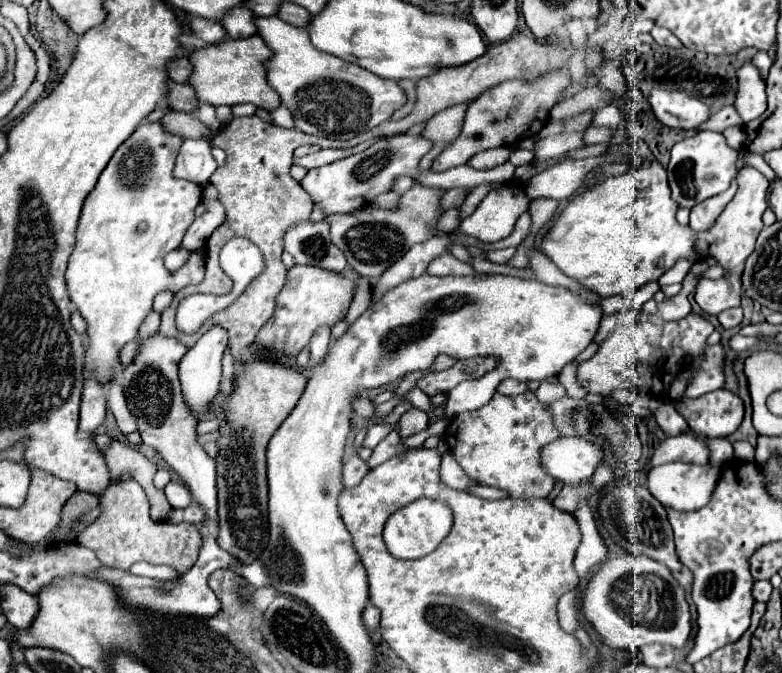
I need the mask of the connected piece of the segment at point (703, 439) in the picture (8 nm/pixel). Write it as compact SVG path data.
M712 391L702 395L700 399L692 399L688 403L680 401L676 405L676 411L686 417L688 431L676 437L668 437L666 441L660 443L660 447L652 455L652 465L662 465L670 461L684 461L684 463L696 463L696 465L706 465L710 459L710 439L726 439L732 435L744 417L744 403L736 393L730 391Z

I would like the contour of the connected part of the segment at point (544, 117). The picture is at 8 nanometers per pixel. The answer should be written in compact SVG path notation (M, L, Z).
M554 71L538 81L504 81L498 87L488 89L466 109L462 133L452 141L432 163L432 171L446 171L458 165L466 165L470 157L492 147L516 147L524 137L536 137L550 119L550 109L558 103L562 91L570 85L568 71Z

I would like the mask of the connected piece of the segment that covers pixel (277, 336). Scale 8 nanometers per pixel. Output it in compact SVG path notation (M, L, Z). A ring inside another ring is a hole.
M294 265L288 271L288 281L276 299L274 315L256 335L256 345L288 357L298 355L308 345L316 327L332 327L344 319L354 295L356 277L358 275L352 271L332 273L320 267Z

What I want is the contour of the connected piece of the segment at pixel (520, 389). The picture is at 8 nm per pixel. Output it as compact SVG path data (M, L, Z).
M504 379L498 385L498 393L502 393L502 395L520 395L520 393L526 393L526 391L528 391L526 383L514 381L514 379Z

